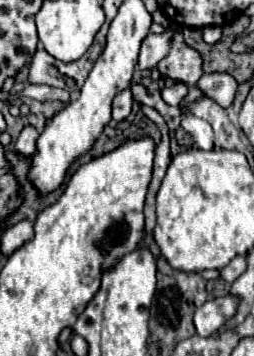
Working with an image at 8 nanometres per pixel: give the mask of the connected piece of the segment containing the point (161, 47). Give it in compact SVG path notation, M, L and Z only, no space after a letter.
M171 25L167 27L163 33L155 35L155 33L149 33L145 39L143 39L143 45L141 45L141 53L139 53L139 67L141 69L153 69L167 53L169 53L169 47L171 47L171 39L173 35L181 31L181 27L177 25Z

